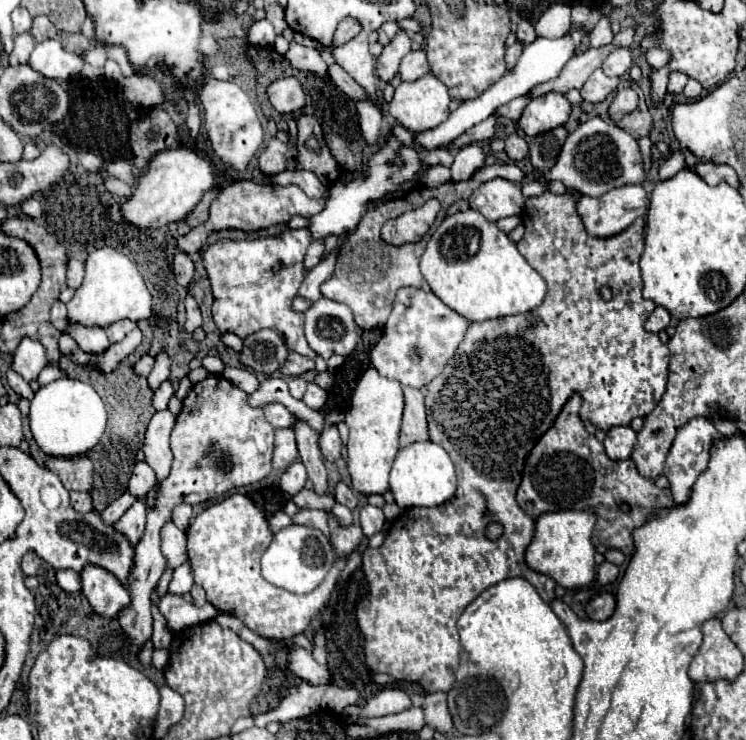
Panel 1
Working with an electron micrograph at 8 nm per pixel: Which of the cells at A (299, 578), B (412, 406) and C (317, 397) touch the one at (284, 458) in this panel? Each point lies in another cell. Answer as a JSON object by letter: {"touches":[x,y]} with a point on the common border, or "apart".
{"A":"apart","B":"apart","C":"apart"}

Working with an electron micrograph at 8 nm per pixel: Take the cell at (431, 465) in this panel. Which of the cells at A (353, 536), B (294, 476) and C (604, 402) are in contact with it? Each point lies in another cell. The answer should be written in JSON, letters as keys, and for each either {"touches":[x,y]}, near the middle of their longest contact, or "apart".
{"A":"apart","B":"apart","C":{"touches":[455,476]}}

